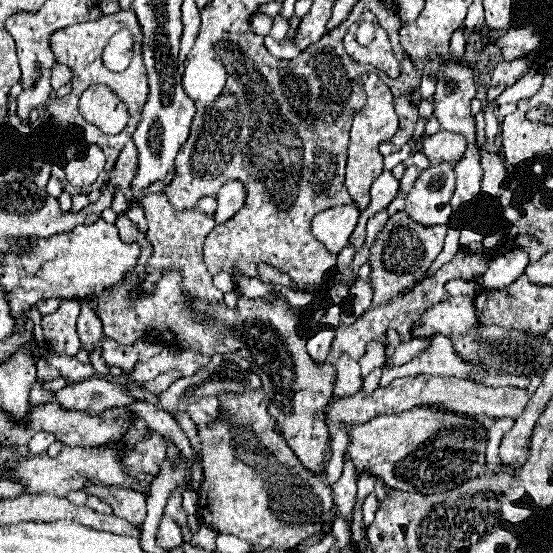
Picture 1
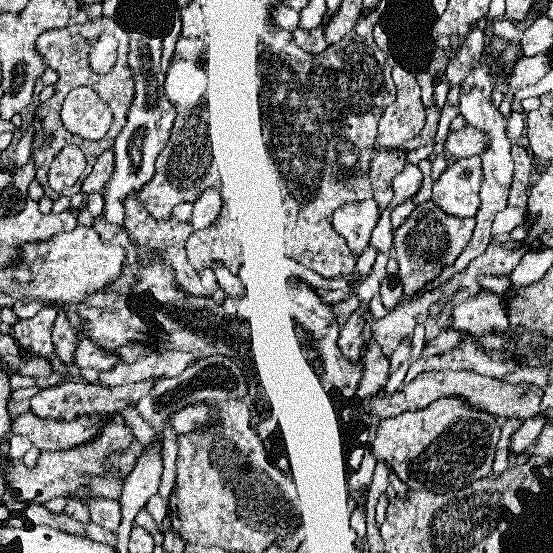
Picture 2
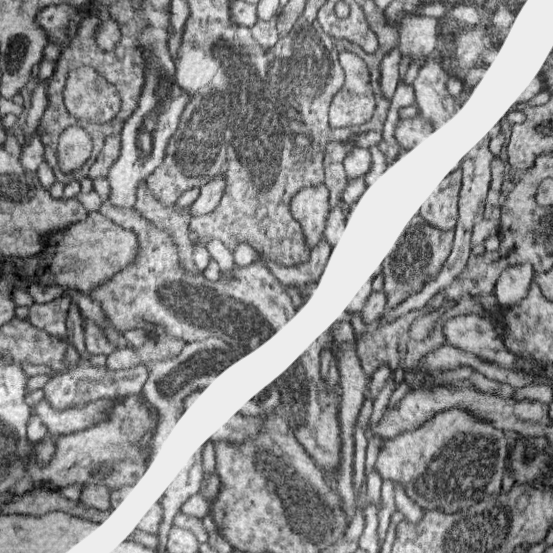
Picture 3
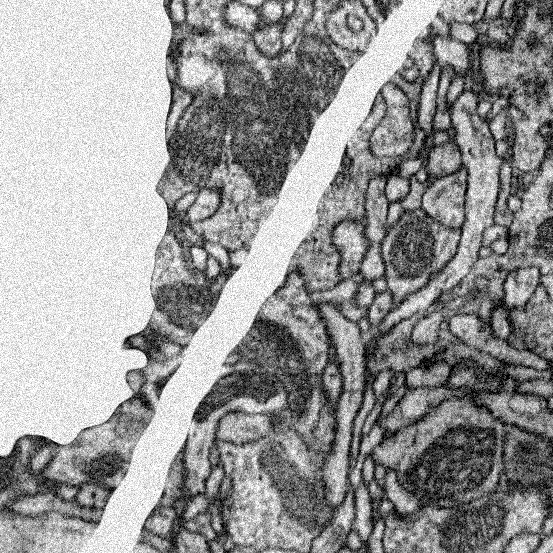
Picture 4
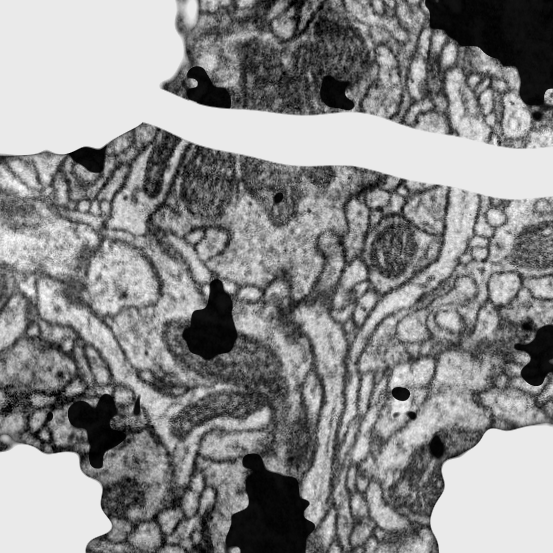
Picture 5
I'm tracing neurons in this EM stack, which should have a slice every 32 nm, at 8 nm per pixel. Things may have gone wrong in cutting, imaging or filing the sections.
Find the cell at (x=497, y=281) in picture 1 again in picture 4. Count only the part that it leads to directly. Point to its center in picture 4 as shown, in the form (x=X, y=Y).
(x=520, y=285)

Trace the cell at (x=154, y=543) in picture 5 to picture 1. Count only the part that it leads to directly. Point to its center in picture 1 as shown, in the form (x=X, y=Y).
(x=131, y=505)

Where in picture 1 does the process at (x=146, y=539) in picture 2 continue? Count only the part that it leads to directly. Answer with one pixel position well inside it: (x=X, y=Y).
(x=170, y=536)

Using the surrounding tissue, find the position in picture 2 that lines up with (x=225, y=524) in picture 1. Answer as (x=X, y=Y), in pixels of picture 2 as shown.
(x=192, y=532)

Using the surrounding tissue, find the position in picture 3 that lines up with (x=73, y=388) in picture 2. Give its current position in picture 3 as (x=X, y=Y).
(x=86, y=373)

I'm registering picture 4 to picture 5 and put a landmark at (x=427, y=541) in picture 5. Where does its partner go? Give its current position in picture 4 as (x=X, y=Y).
(x=442, y=527)

